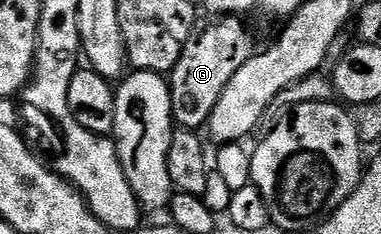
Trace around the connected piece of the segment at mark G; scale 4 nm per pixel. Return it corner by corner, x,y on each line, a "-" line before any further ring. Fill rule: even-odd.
217,16
210,26
198,29
187,40
175,68
168,75
169,95
173,109
174,123
183,130
200,131
206,125
219,104
219,96
227,84
231,84
231,76
247,64
247,60
255,53
253,38
237,16

